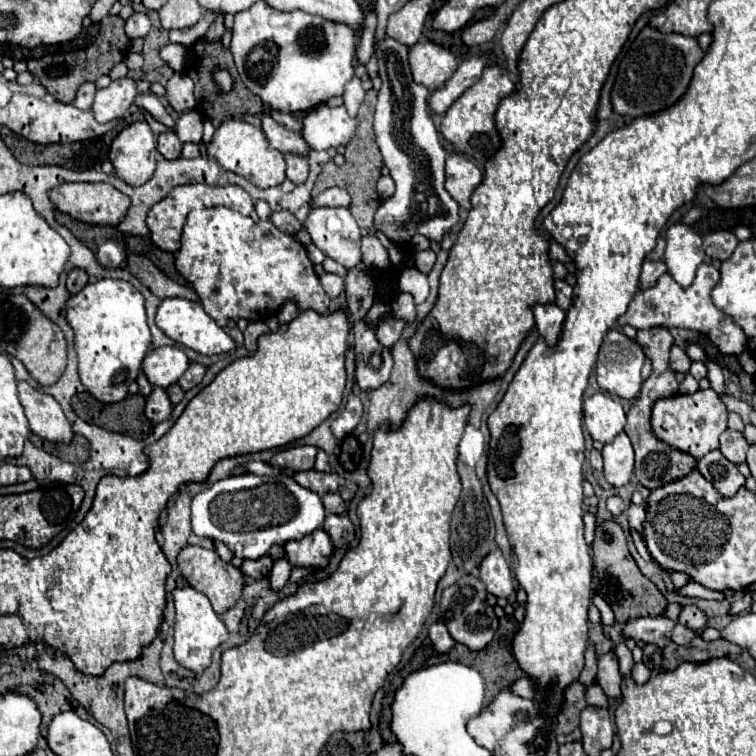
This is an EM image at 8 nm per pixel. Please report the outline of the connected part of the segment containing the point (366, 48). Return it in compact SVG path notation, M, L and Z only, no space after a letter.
M373 11L367 13L367 17L365 17L365 27L363 27L363 33L361 33L361 41L359 41L359 45L357 45L357 61L359 61L361 65L365 65L365 63L371 59L371 55L373 55L375 23L377 23L375 13L373 13Z

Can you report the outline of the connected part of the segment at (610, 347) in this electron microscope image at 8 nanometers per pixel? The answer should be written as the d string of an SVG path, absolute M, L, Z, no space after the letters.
M611 329L599 349L595 377L601 389L621 399L635 399L641 391L641 367L645 353L641 345L621 331Z

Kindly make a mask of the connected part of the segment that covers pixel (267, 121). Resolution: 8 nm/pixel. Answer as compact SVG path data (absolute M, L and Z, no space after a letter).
M263 115L263 123L261 129L265 131L265 137L269 139L269 147L277 149L281 153L293 153L293 155L301 155L301 157L309 157L309 145L305 143L303 135L289 131L285 127L281 127L277 121L273 121L269 115Z

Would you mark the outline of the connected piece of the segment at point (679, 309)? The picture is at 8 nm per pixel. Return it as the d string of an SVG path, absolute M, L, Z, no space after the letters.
M701 265L697 269L697 277L693 281L691 287L681 289L669 273L661 275L657 285L651 289L639 289L637 295L633 297L633 301L629 303L627 311L617 319L619 325L631 325L635 329L649 329L649 327L685 327L685 329L695 329L701 331L705 335L709 335L709 339L719 347L721 353L727 355L741 355L747 347L745 341L745 333L741 333L741 327L727 315L721 313L721 309L717 309L713 305L711 299L711 291L717 287L719 281L719 271L713 265Z

